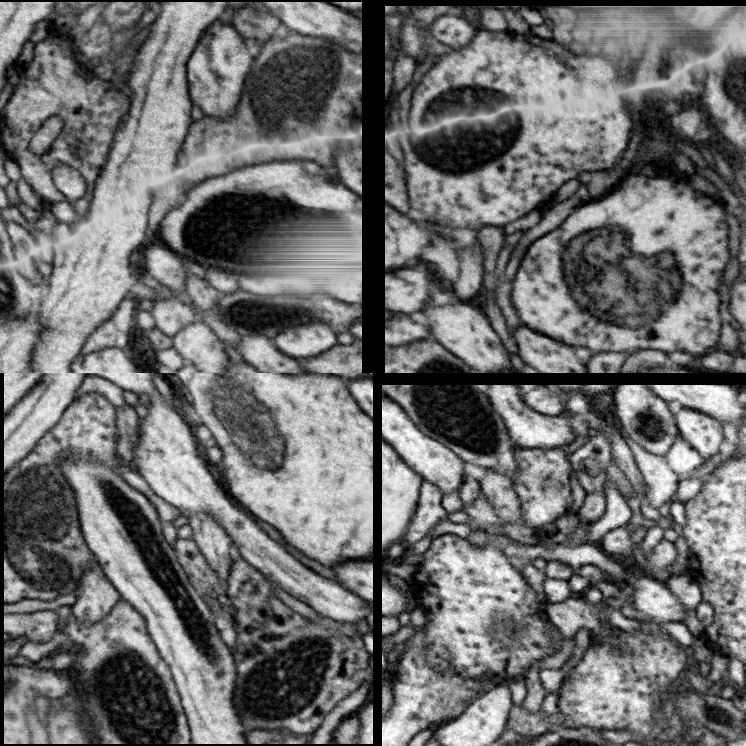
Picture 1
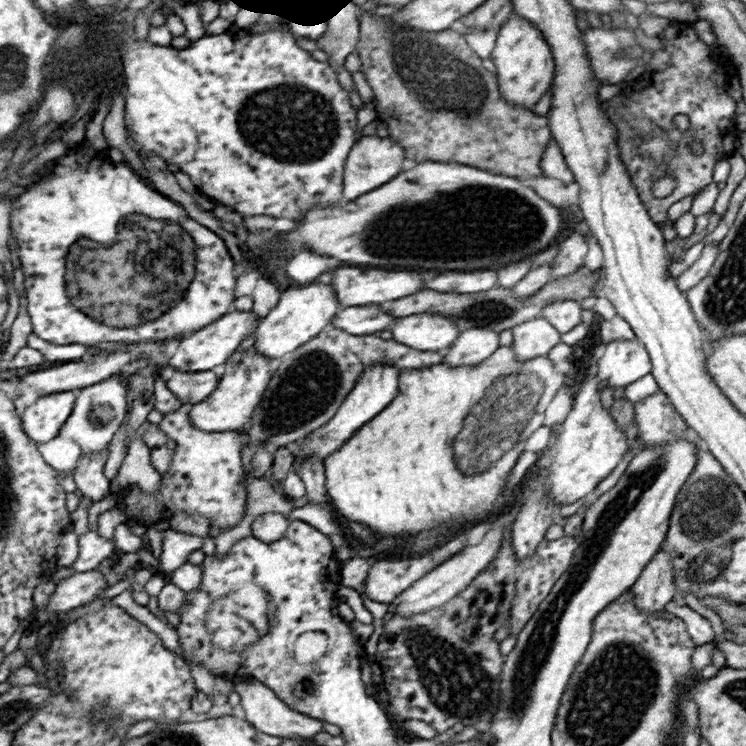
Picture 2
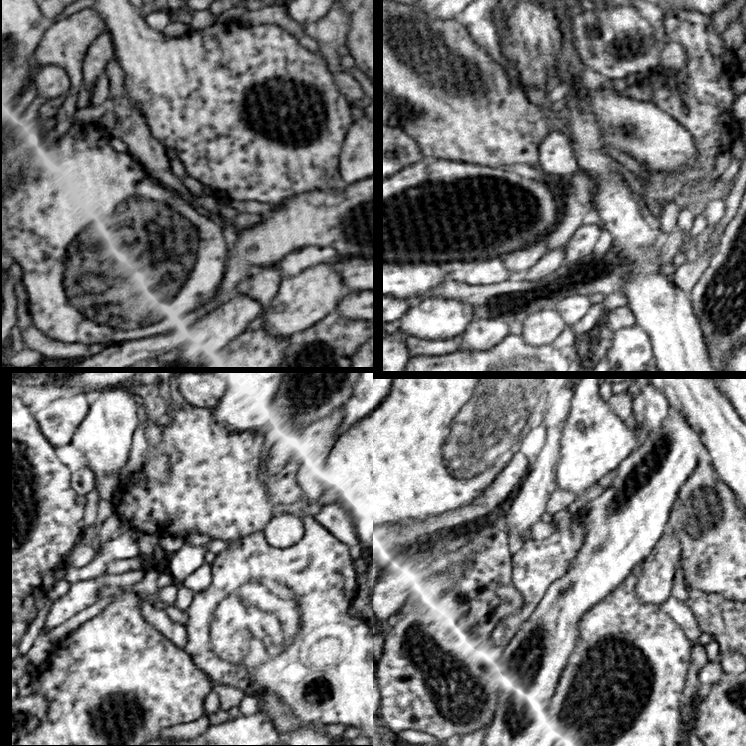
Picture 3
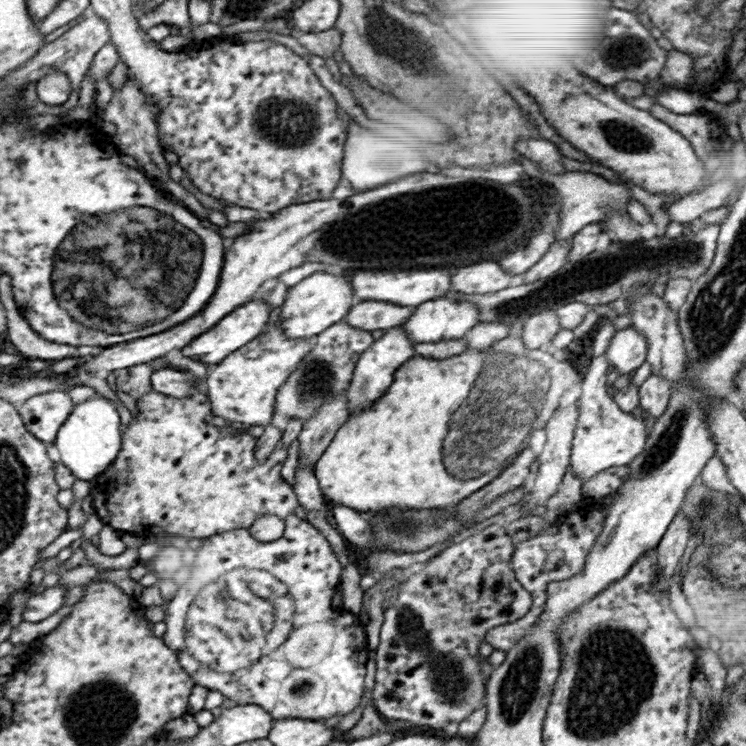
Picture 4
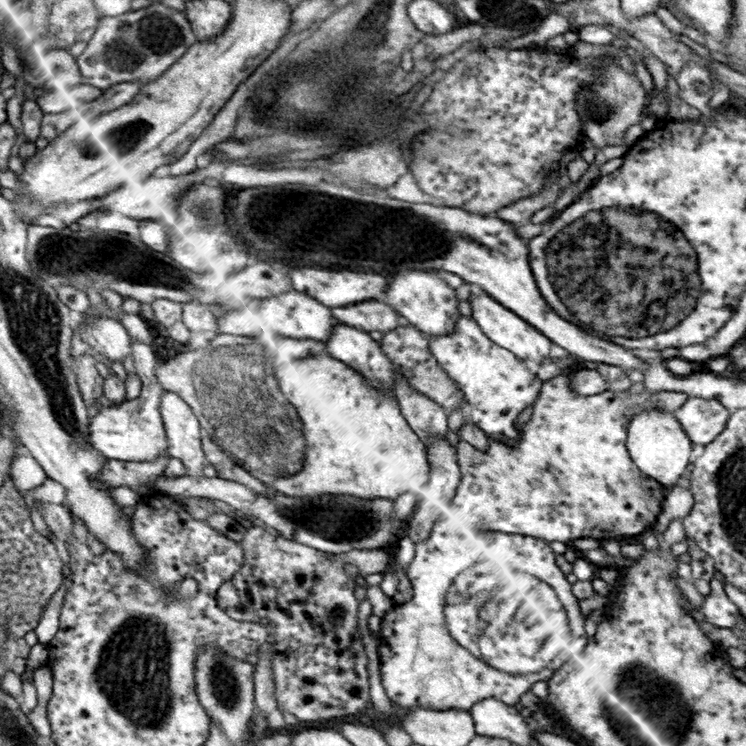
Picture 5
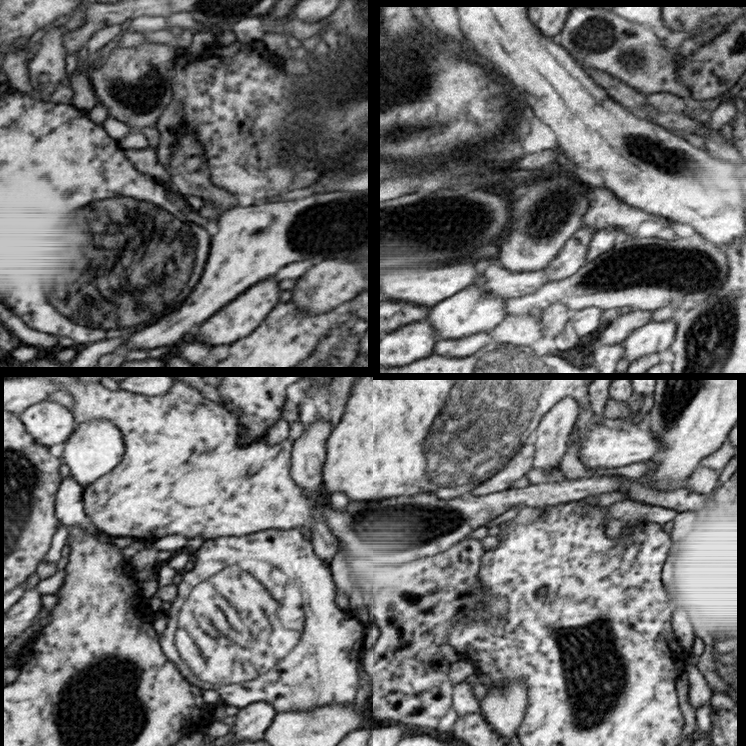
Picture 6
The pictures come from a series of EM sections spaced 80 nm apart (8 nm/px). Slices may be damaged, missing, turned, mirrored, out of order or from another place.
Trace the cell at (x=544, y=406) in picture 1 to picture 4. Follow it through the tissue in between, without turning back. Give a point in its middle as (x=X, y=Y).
(x=175, y=382)

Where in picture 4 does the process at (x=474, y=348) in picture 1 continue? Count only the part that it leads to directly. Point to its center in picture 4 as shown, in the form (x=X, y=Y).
(x=323, y=299)

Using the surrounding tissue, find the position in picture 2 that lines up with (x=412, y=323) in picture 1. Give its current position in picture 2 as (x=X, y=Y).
(x=340, y=316)

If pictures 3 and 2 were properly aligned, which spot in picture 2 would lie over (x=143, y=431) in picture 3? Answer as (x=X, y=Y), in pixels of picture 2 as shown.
(x=127, y=427)

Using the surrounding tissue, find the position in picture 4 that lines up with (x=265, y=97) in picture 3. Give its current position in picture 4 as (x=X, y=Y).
(x=268, y=109)

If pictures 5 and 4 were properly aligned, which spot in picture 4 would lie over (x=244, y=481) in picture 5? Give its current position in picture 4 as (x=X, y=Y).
(x=498, y=484)

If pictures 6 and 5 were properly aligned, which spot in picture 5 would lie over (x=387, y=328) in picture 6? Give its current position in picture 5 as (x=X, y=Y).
(x=367, y=324)

